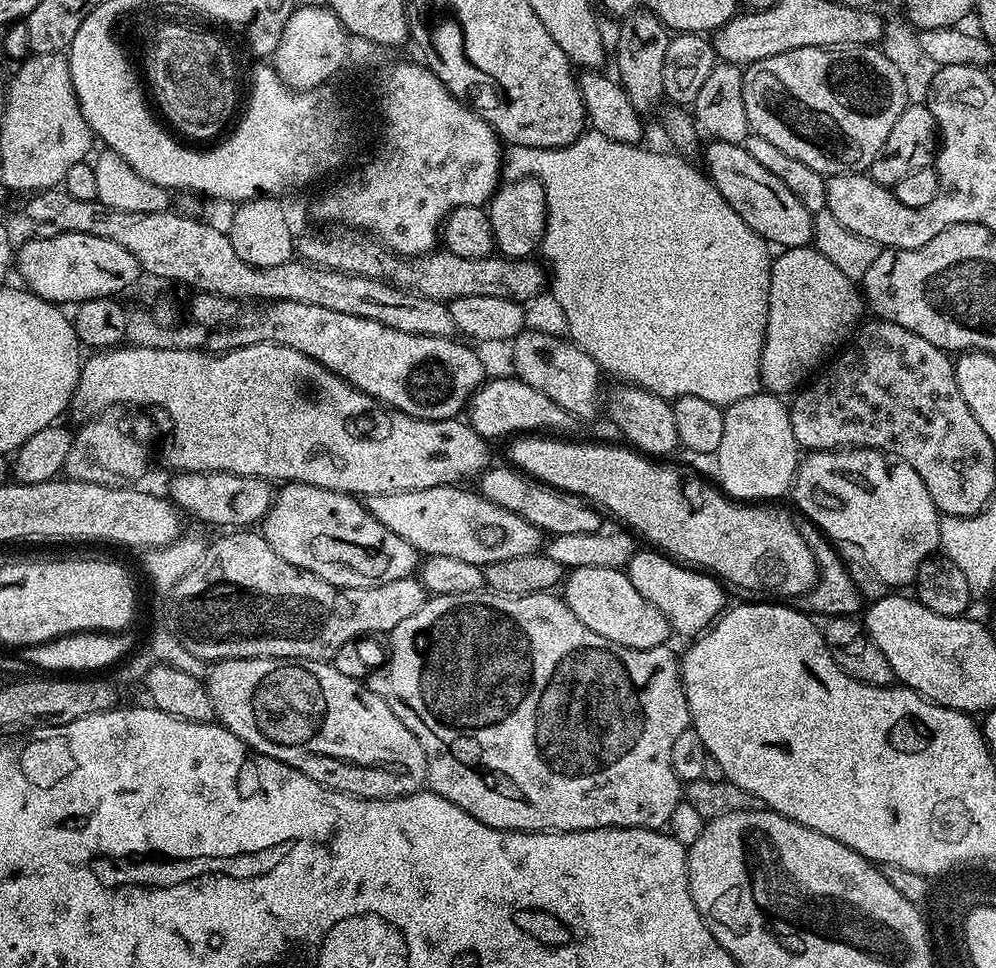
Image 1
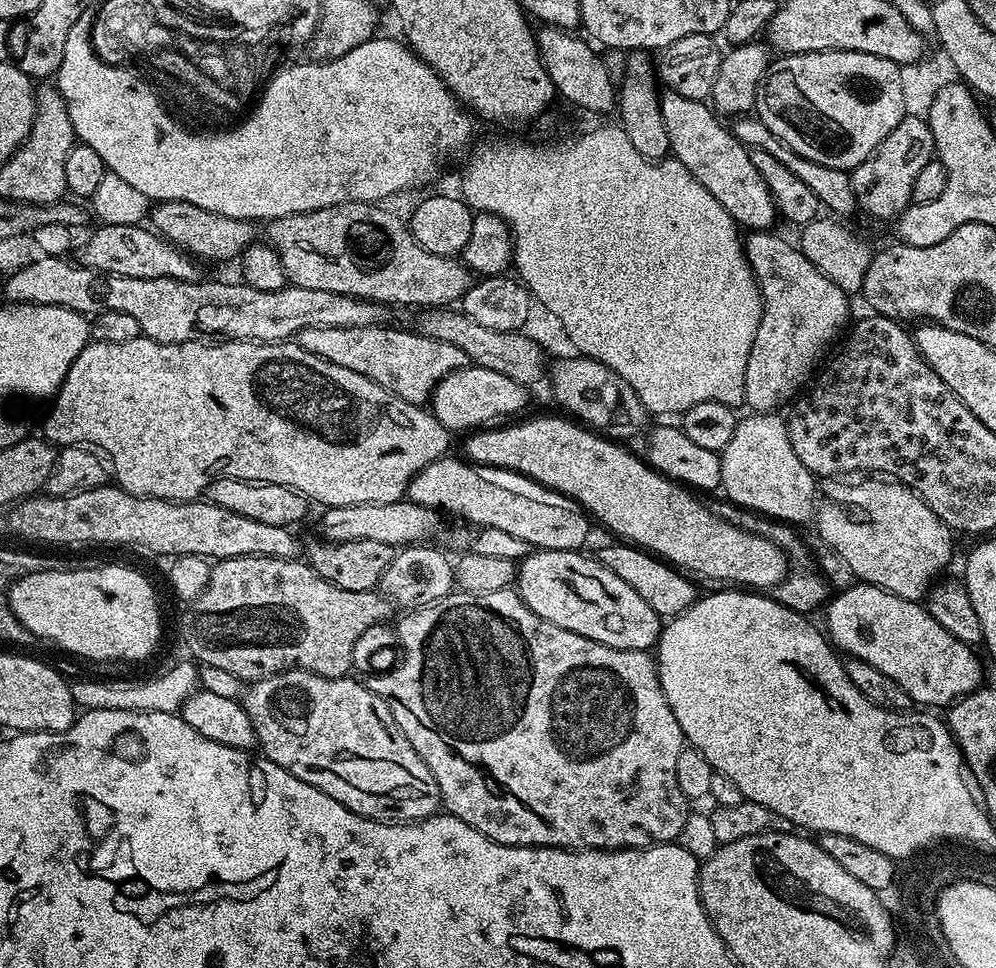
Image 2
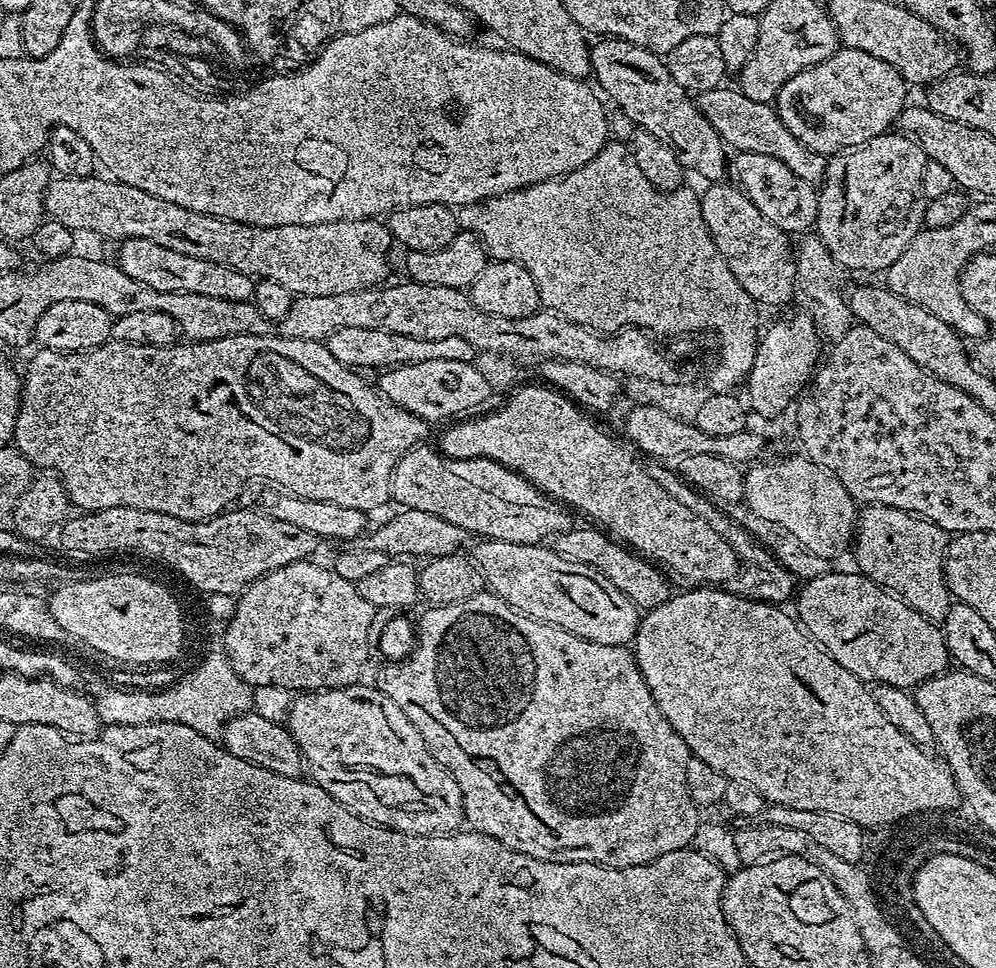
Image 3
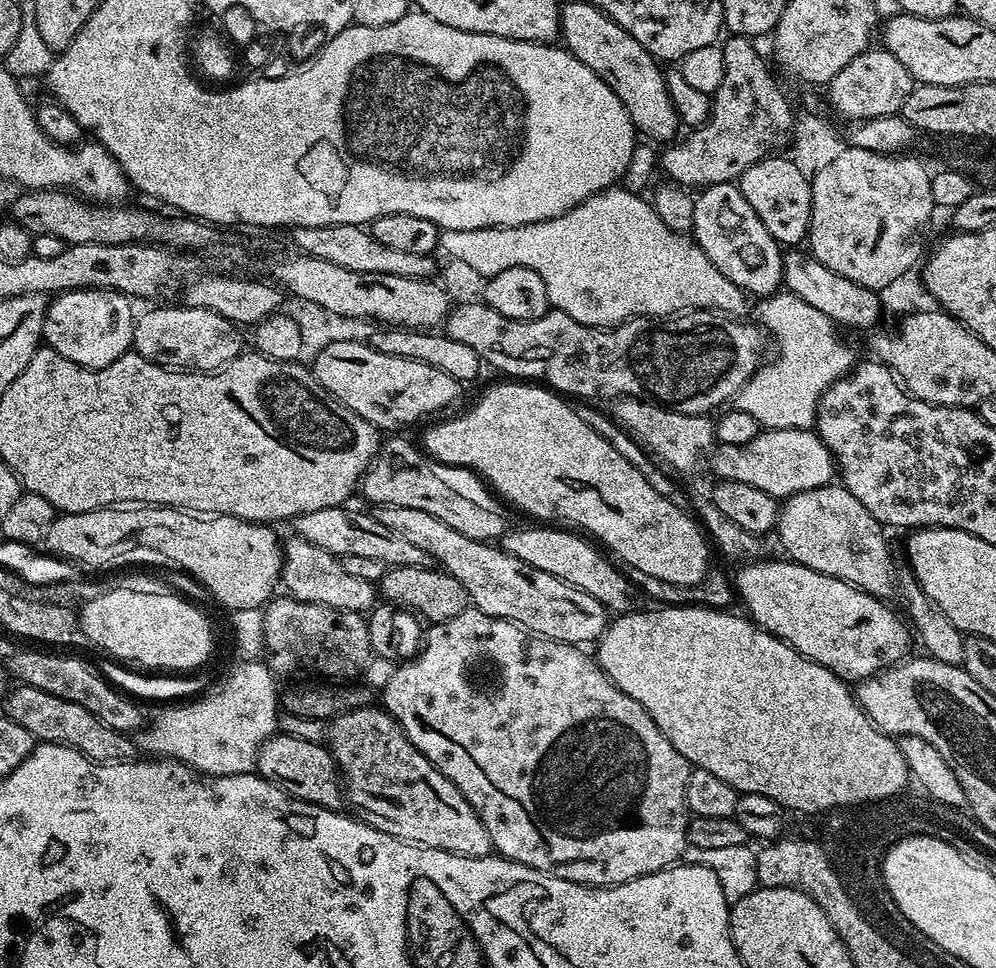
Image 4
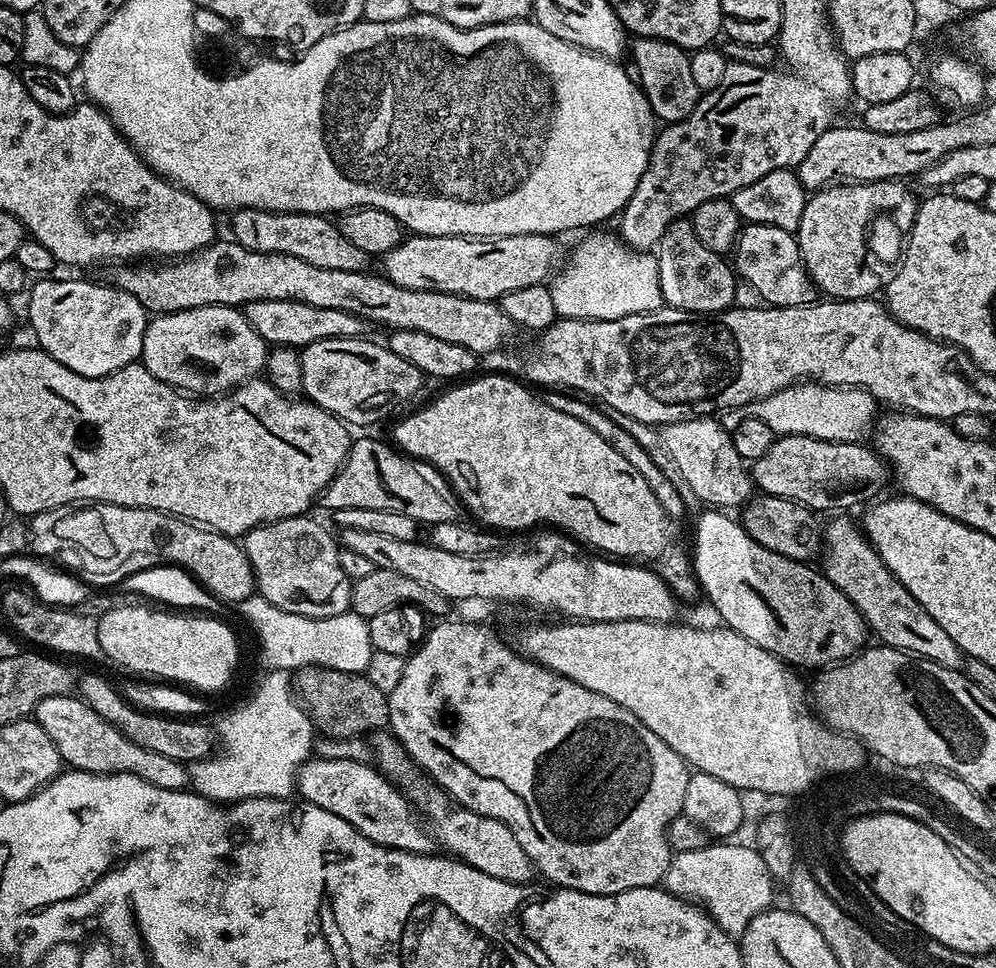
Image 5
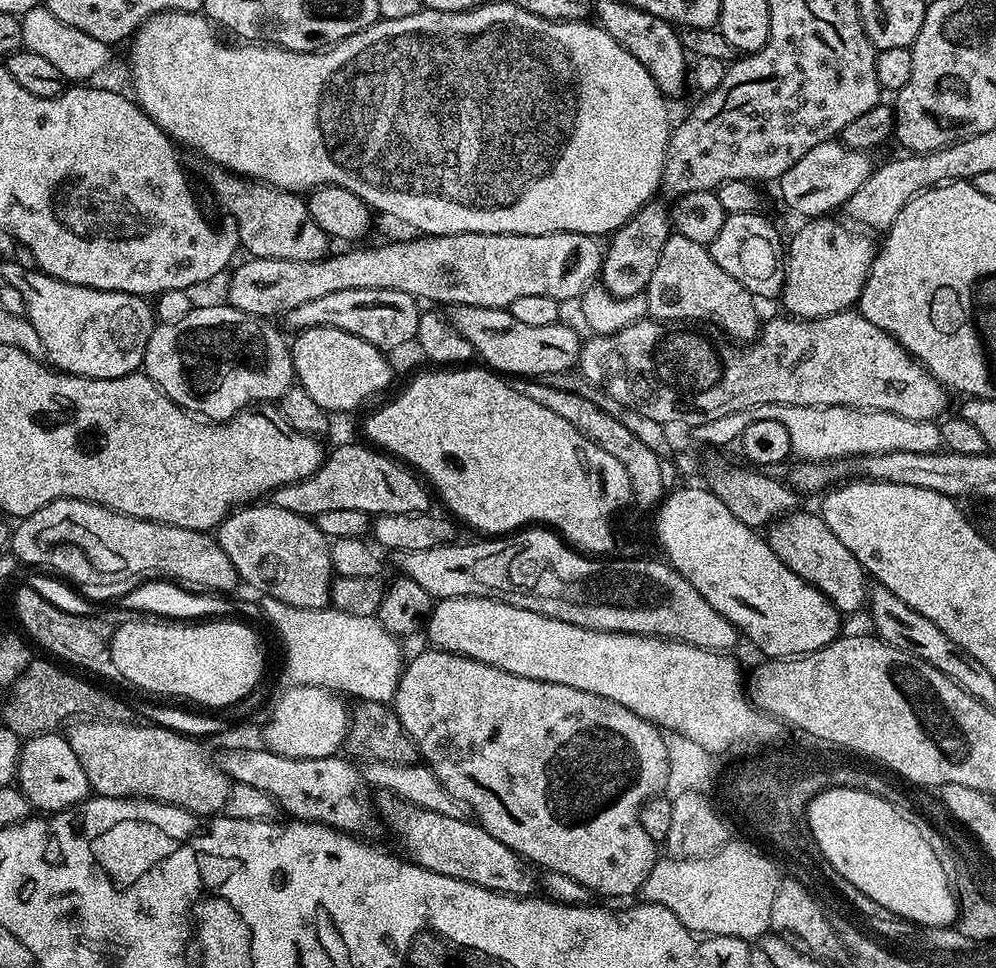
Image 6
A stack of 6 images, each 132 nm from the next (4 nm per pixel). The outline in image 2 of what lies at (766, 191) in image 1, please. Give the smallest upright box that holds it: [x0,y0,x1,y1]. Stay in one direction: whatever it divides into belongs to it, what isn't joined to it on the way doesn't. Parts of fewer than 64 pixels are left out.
[660,91,778,229]

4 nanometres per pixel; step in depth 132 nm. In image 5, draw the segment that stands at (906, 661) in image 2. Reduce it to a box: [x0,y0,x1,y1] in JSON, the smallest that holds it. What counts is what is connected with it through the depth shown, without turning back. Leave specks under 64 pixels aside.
[690,510,866,670]

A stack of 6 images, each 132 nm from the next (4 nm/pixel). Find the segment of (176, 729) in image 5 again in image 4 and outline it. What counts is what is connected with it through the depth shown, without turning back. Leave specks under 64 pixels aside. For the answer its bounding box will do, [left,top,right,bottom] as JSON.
[7,650,146,734]

